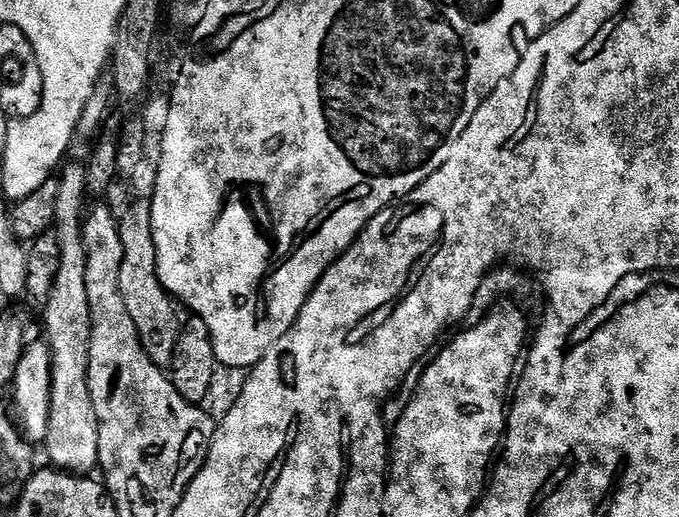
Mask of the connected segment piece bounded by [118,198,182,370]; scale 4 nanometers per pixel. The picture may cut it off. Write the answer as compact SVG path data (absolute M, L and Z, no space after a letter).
M136 198L132 202L133 204L124 213L121 211L118 216L122 238L120 293L136 327L136 337L140 340L142 350L150 358L150 362L154 362L161 370L164 370L171 365L174 358L174 346L180 337L182 320L176 317L177 305L162 286L156 273L151 199Z

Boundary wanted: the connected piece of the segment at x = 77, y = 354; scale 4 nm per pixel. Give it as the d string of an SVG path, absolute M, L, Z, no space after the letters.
M65 163L63 167L59 169L58 179L60 185L58 186L58 206L54 210L54 218L56 223L54 225L54 235L58 246L60 247L60 261L58 262L58 272L54 278L54 286L52 287L52 293L48 296L44 308L44 328L48 331L46 335L46 343L48 350L51 353L52 358L52 393L50 394L50 420L49 426L46 430L46 438L43 442L43 447L48 448L48 456L50 459L51 467L61 471L70 472L73 474L88 474L91 473L91 468L95 469L100 463L100 455L98 454L98 426L96 425L96 415L94 414L94 406L90 402L90 390L88 389L88 339L92 333L92 319L90 318L90 302L86 298L86 254L87 248L84 246L84 199L89 199L90 193L88 191L88 169L83 163L80 164L68 164Z

